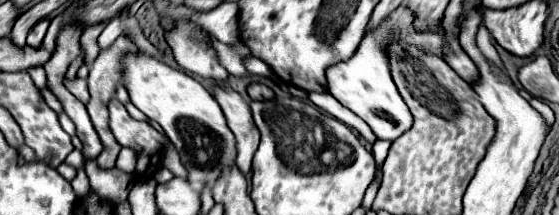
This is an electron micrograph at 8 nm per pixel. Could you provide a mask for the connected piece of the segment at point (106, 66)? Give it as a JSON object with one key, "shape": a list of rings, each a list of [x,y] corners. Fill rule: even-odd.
{"shape":[[[119,36],[107,50],[101,50],[101,52],[99,52],[95,64],[91,66],[89,78],[87,78],[87,82],[89,82],[89,92],[91,92],[91,100],[89,100],[89,104],[87,104],[87,112],[89,112],[89,116],[91,116],[91,122],[95,124],[95,130],[99,130],[99,136],[101,136],[103,146],[105,146],[105,150],[101,152],[101,156],[99,156],[99,160],[97,160],[99,168],[103,168],[103,170],[115,168],[115,162],[117,162],[117,156],[119,156],[119,150],[121,150],[121,144],[115,140],[115,136],[113,136],[113,132],[111,132],[111,128],[109,128],[109,108],[107,108],[107,106],[109,106],[111,98],[115,96],[117,84],[119,84],[119,80],[121,80],[121,70],[123,70],[123,68],[121,68],[121,60],[123,60],[123,56],[125,56],[127,52],[131,52],[131,50],[137,50],[137,46],[135,46],[127,36]]]}

